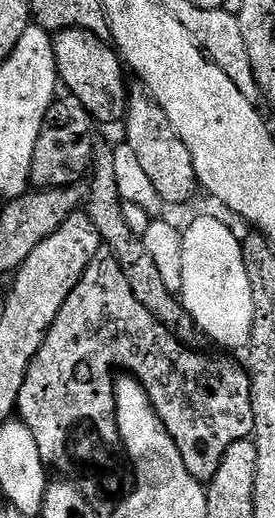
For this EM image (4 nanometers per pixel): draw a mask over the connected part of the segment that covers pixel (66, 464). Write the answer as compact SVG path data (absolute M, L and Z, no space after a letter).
M103 249L96 253L96 257L92 257L88 269L84 269L84 277L80 277L76 289L72 289L68 301L64 301L64 305L60 309L56 321L50 326L50 331L46 334L46 340L43 341L42 348L39 349L36 357L31 361L28 373L24 377L24 385L20 389L16 415L21 422L26 423L28 429L32 429L32 437L36 437L38 452L47 468L54 470L55 467L58 470L57 474L59 476L69 476L73 482L81 486L87 496L95 497L94 495L98 495L102 491L102 475L98 472L98 467L103 467L106 471L112 470L114 467L114 450L119 450L120 447L118 423L114 420L114 384L116 382L114 370L117 367L123 367L126 370L123 372L129 373L133 378L137 379L138 384L150 394L150 400L160 417L160 421L168 429L170 436L176 441L176 445L180 449L180 457L184 457L184 465L188 465L188 473L192 473L192 477L196 477L197 479L209 481L216 477L216 471L220 469L220 465L224 461L224 453L228 453L231 445L241 439L251 438L254 433L254 414L252 413L250 377L247 368L243 364L241 367L234 360L237 358L231 357L229 354L218 354L222 355L201 355L200 352L193 351L190 345L179 339L155 315L148 313L148 309L144 305L140 305L140 301L136 301L136 293L132 293L132 288L128 285L128 277L124 277L124 269L120 269L118 258L110 250Z

